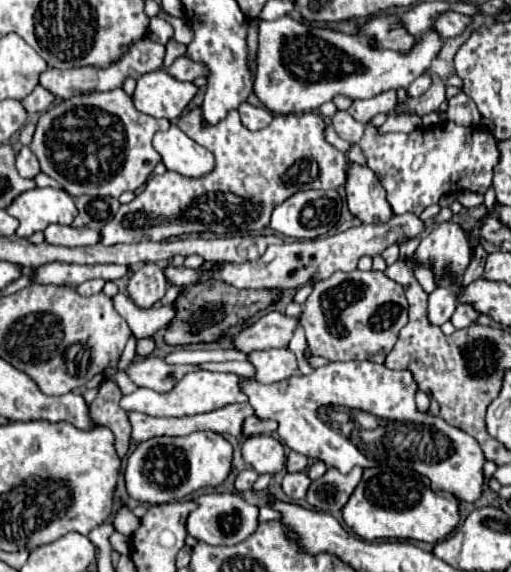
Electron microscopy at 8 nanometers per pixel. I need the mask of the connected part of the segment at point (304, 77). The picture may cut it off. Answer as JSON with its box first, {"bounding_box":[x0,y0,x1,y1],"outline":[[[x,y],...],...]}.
{"bounding_box":[254,16,442,114],"outline":[[[280,16],[278,20],[260,22],[258,34],[258,54],[256,54],[256,74],[254,74],[254,94],[262,102],[262,106],[274,114],[304,114],[316,112],[324,102],[332,100],[334,96],[348,96],[350,100],[372,98],[386,90],[408,88],[426,68],[430,66],[432,58],[440,52],[442,42],[436,32],[422,34],[418,44],[412,48],[410,54],[398,54],[396,50],[376,50],[370,48],[356,36],[332,30],[332,28],[318,28],[306,26],[290,16]]]}

